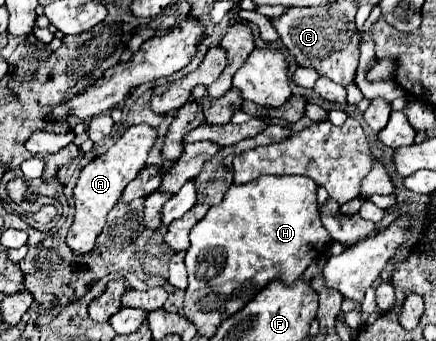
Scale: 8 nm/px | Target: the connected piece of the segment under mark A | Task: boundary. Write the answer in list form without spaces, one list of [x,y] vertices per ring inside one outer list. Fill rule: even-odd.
[[[146,123],[140,125],[132,125],[126,129],[126,133],[102,155],[94,157],[80,173],[80,179],[74,187],[74,207],[76,207],[76,215],[74,215],[74,223],[68,231],[66,243],[68,247],[76,253],[86,253],[92,251],[96,237],[102,233],[104,225],[106,225],[106,215],[110,213],[110,209],[118,203],[124,187],[142,171],[142,167],[146,165],[148,153],[154,147],[158,139],[158,131]]]

